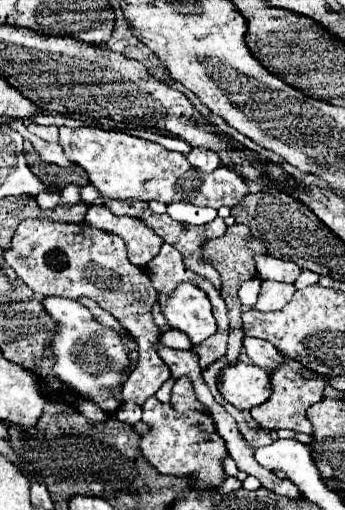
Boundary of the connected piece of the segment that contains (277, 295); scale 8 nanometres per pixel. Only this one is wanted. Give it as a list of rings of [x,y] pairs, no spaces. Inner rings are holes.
[[[263,280],[261,282],[261,294],[259,300],[255,304],[257,310],[269,312],[269,310],[281,310],[285,306],[285,302],[289,302],[295,294],[295,286],[293,284],[285,284],[285,282],[275,282],[275,280]]]

